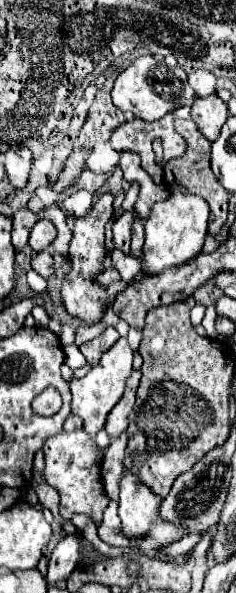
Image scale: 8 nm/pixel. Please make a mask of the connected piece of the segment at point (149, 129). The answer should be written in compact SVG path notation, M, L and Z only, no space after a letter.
M165 114L165 116L163 116L161 120L157 120L157 122L145 122L145 120L141 120L141 118L127 120L125 124L117 126L117 130L113 132L111 142L113 142L113 148L115 148L115 150L133 150L133 152L137 152L137 154L141 156L141 164L143 164L143 168L145 168L145 172L147 172L149 176L163 176L163 166L157 162L155 152L153 152L153 146L151 146L155 138L159 138L161 142L169 142L169 158L181 156L181 154L185 152L185 148L187 148L187 142L183 140L183 136L179 136L179 134L175 132L175 128L173 128L173 114Z

